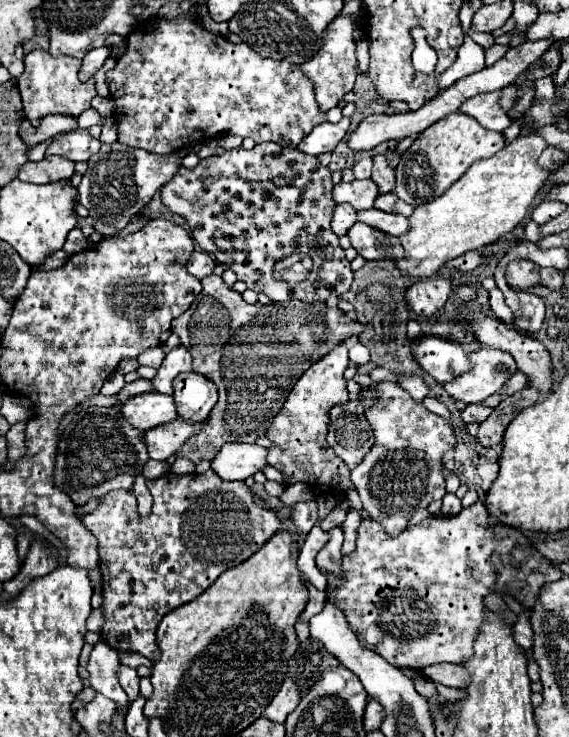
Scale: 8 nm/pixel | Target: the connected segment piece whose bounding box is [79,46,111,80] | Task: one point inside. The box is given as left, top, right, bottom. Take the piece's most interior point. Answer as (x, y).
(94, 60)

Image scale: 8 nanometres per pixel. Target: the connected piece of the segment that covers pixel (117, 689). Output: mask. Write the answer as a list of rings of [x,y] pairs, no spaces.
[[[99,642],[89,658],[89,682],[93,688],[97,688],[97,692],[101,692],[103,696],[115,700],[117,704],[117,712],[125,712],[127,710],[127,694],[121,688],[117,676],[115,676],[115,666],[119,664],[117,652],[107,646],[105,642]]]

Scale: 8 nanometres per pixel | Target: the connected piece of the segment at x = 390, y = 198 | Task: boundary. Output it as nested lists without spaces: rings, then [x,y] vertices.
[[[393,192],[387,194],[379,194],[375,200],[375,208],[383,210],[383,212],[395,212],[395,214],[403,214],[403,216],[411,216],[415,206],[403,202],[401,198],[397,198]]]

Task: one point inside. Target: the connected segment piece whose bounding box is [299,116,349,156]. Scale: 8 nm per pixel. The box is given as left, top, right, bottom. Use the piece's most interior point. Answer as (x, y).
(323, 138)

